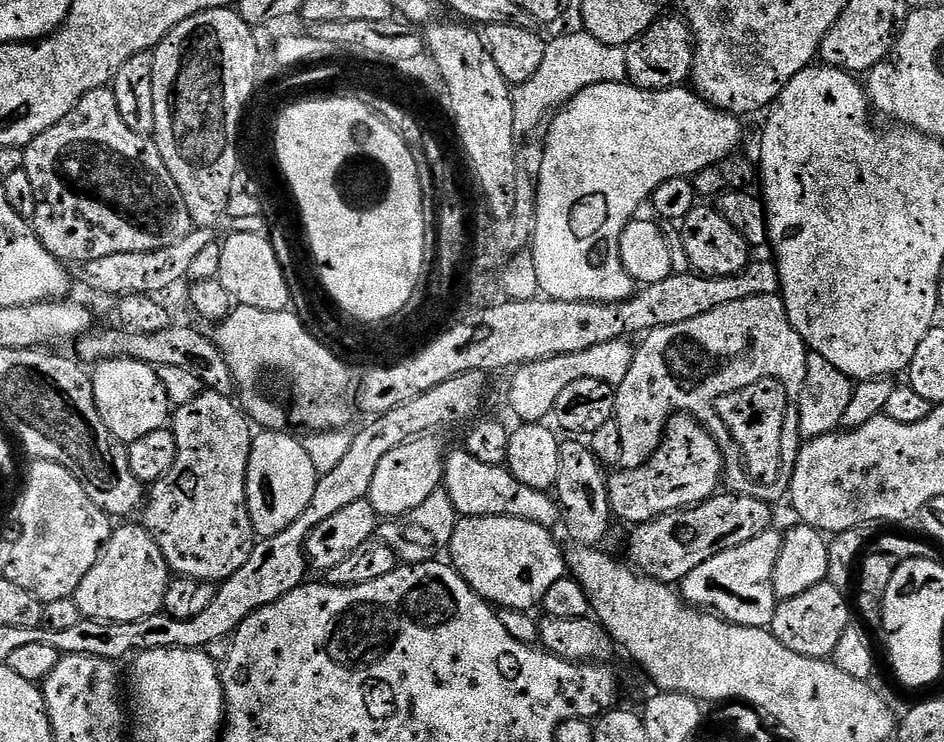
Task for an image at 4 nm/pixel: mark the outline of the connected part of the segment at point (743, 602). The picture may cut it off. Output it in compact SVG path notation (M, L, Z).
M769 530L702 562L682 581L684 599L695 607L721 616L731 624L768 628L778 603L774 594L774 566L778 562L783 541L784 537L779 531Z

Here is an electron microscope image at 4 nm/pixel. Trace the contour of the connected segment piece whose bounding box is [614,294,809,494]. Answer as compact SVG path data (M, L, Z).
M779 295L756 297L728 302L696 318L655 328L644 337L626 374L615 389L614 426L618 428L618 462L620 468L636 469L659 451L667 420L682 412L695 417L722 450L725 487L735 494L745 493L746 473L743 452L716 412L716 401L724 394L740 390L762 379L777 378L786 388L789 397L799 395L806 376L808 347L793 328L786 314L784 301Z

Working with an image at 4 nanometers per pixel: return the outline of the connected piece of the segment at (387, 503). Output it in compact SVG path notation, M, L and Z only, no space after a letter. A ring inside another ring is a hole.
M425 434L410 438L402 446L390 450L390 454L386 454L386 458L382 458L382 462L378 462L378 466L371 469L372 481L368 484L366 498L374 506L377 517L405 516L410 510L414 510L414 506L422 506L422 502L426 502L426 498L430 498L430 494L434 494L441 487L444 478L446 448L443 448L434 437L435 435Z

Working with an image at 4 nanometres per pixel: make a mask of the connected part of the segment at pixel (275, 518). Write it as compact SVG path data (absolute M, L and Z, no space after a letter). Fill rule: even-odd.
M261 431L252 441L248 459L248 509L257 537L273 536L286 530L286 526L310 506L317 479L314 465L295 435Z

